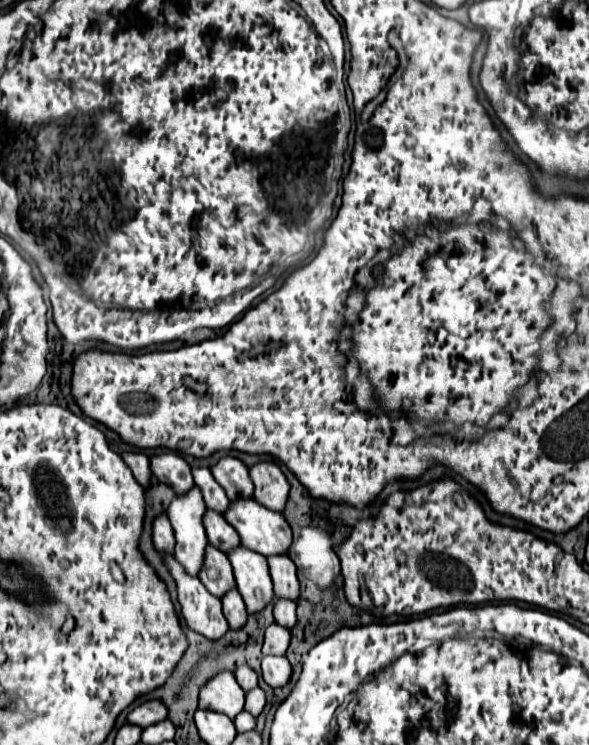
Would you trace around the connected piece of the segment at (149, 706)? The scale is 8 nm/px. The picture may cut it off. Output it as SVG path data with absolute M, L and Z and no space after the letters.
M150 699L150 701L144 701L130 711L128 723L146 729L146 727L166 719L166 715L168 715L168 709L164 707L164 703L158 701L158 699Z

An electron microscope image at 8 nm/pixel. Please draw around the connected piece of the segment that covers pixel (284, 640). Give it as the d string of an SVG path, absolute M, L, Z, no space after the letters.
M272 623L266 629L262 653L264 655L284 655L288 645L290 645L290 631L282 629L282 625L278 625L278 623Z

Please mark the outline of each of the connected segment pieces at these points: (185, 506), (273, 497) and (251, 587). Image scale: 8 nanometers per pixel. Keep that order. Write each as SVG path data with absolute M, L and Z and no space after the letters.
M196 485L182 495L174 495L174 499L166 509L166 515L176 533L174 557L184 565L184 569L190 575L198 575L198 569L202 567L202 553L204 553L204 547L208 545L208 539L202 527L204 511L206 511L206 505Z
M260 461L250 467L250 479L254 483L254 497L268 509L282 511L290 485L274 461Z
M244 545L230 549L226 555L232 563L236 587L246 603L248 613L262 611L262 607L266 607L274 597L266 557L258 555L252 549L246 549Z

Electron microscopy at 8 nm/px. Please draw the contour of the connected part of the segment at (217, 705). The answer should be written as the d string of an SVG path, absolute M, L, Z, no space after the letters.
M220 671L200 689L200 709L236 717L244 709L244 691L230 671Z

